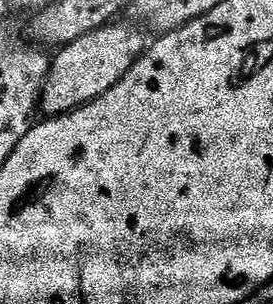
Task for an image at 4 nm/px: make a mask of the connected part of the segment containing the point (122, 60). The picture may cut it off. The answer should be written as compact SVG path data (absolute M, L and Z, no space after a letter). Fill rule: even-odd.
M112 23L97 31L89 31L89 35L81 35L73 43L62 46L59 54L51 57L51 70L43 84L41 109L47 117L60 117L62 113L71 113L85 103L105 95L109 87L116 85L130 71L133 63L145 52L149 37L142 33L140 26L119 25Z

